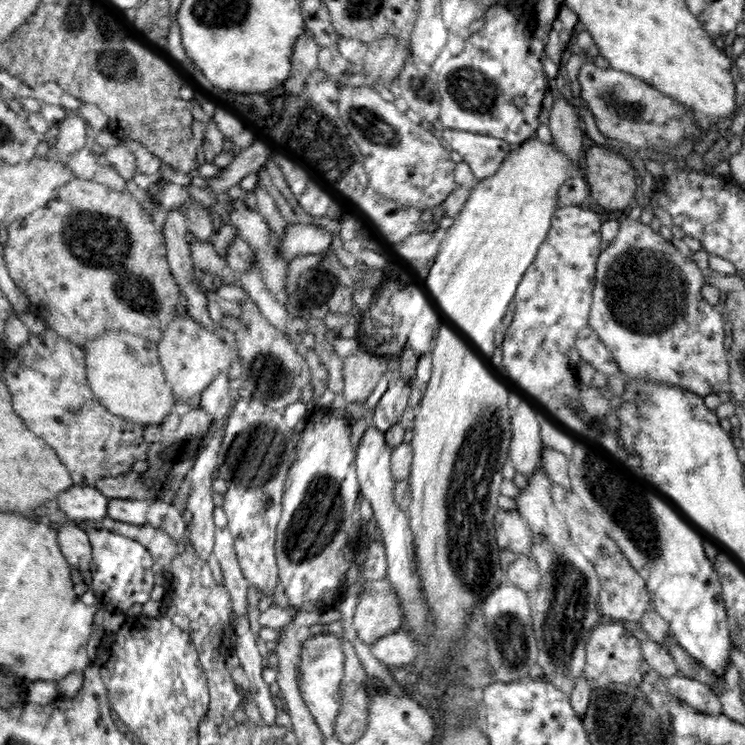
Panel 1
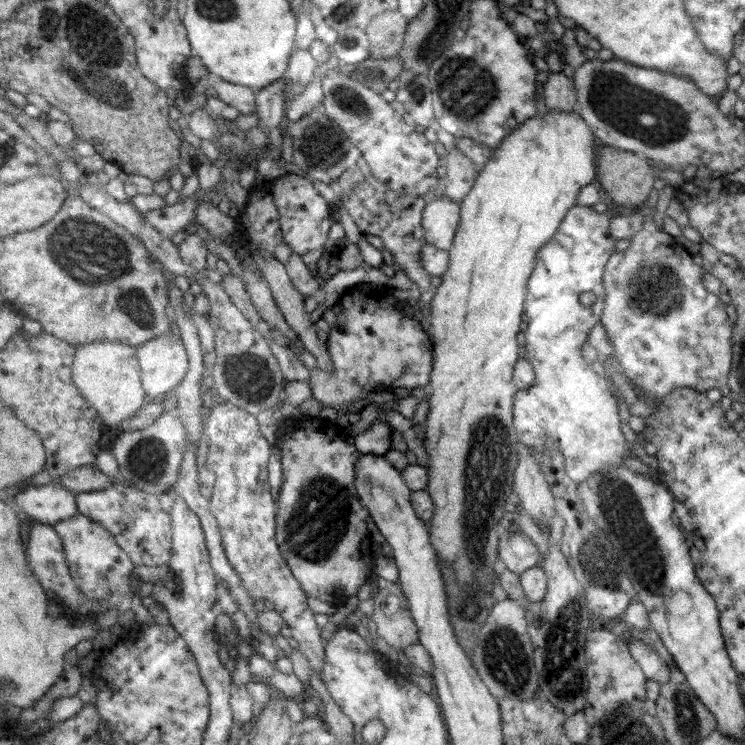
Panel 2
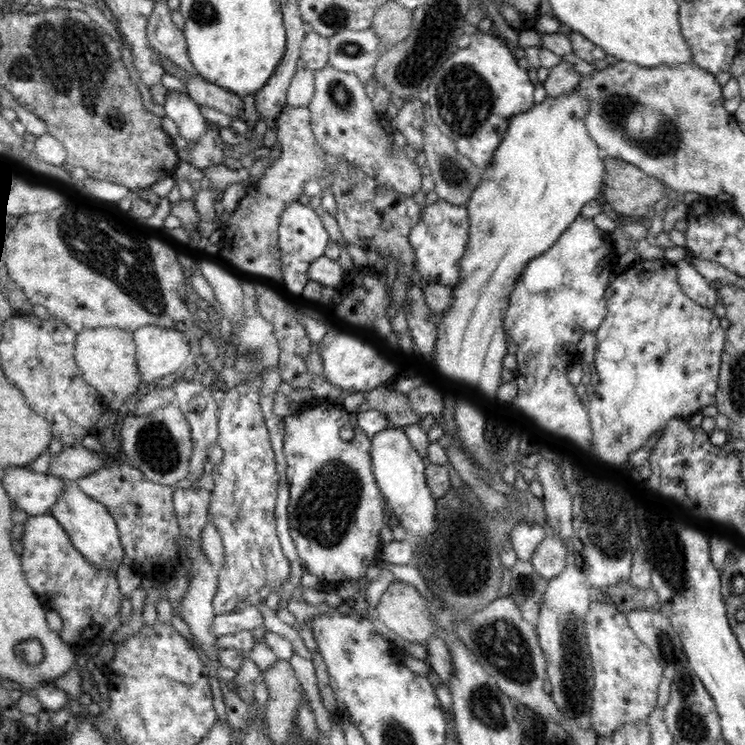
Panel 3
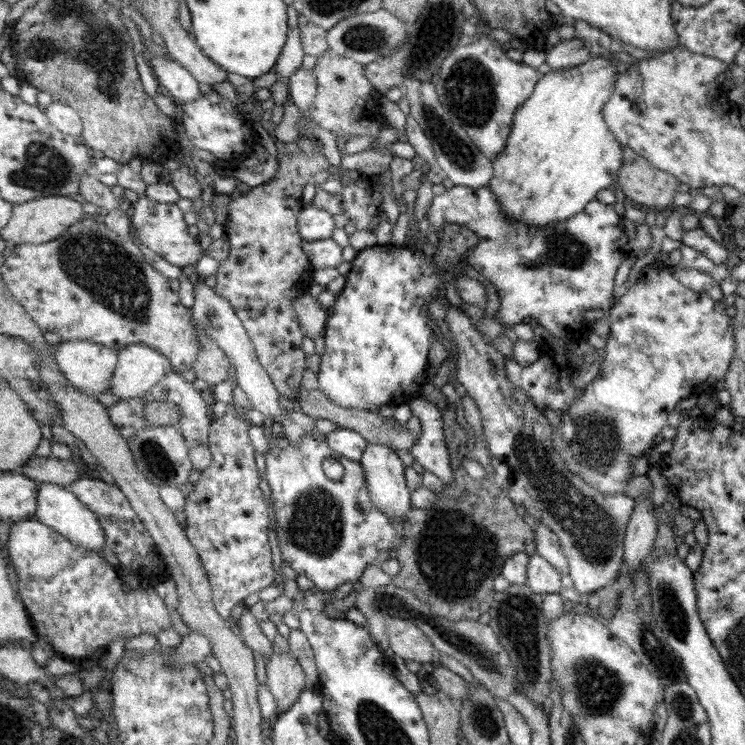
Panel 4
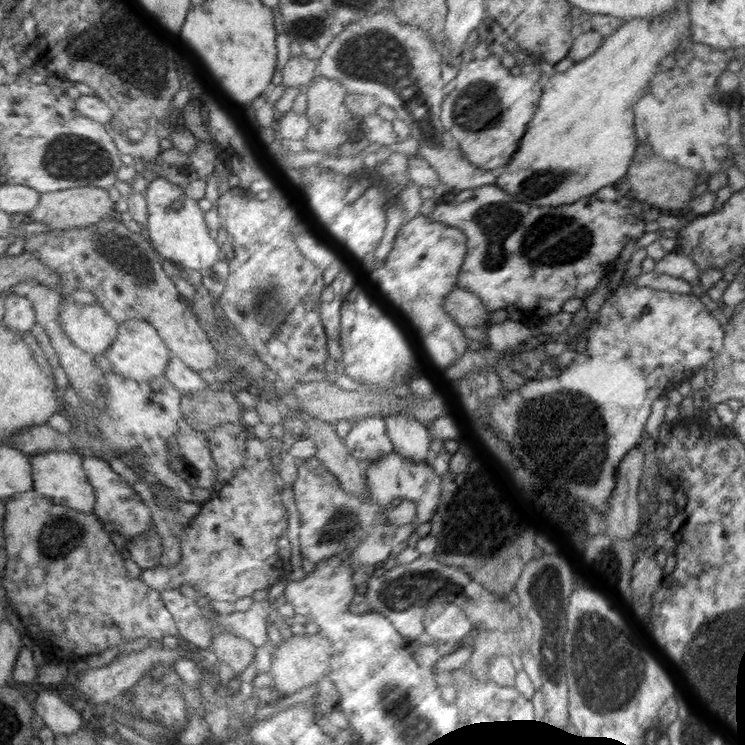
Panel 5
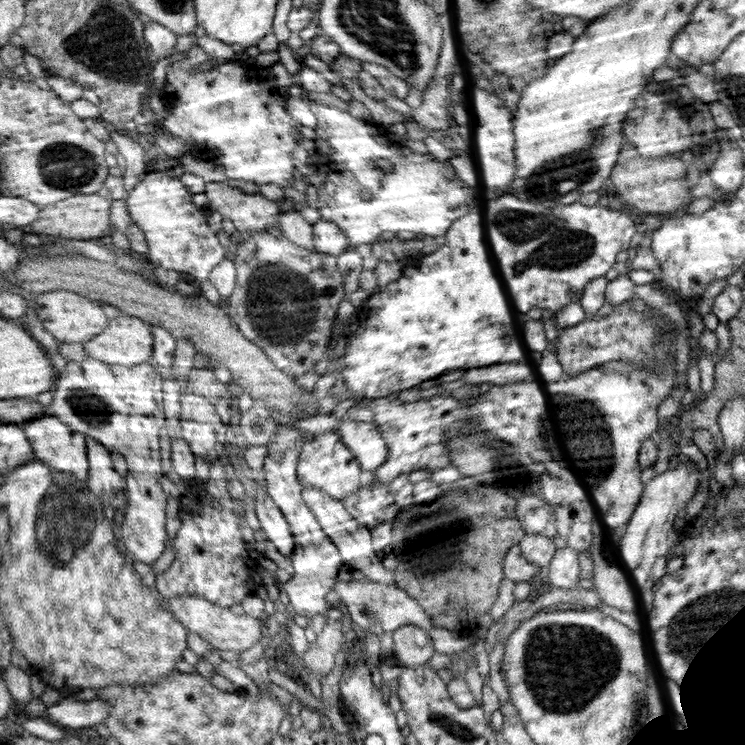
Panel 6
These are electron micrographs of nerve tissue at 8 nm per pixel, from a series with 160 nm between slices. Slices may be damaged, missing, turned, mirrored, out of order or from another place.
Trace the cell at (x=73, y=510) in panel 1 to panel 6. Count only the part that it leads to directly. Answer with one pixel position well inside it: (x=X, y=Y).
(x=5, y=447)

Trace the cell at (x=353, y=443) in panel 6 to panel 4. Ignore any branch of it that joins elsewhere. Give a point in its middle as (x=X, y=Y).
(x=385, y=476)

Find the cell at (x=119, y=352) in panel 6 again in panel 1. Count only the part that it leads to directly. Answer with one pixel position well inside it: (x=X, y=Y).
(x=191, y=359)

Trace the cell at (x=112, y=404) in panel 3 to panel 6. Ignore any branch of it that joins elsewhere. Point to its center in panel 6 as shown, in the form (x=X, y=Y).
(x=72, y=317)

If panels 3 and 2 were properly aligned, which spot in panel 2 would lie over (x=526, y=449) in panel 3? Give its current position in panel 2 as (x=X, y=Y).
(x=512, y=477)

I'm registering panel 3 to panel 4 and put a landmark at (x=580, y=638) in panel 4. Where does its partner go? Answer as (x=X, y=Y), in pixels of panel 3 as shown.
(x=588, y=621)

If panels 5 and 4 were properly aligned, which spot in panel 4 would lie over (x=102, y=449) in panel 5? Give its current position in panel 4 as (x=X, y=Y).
(x=87, y=465)

